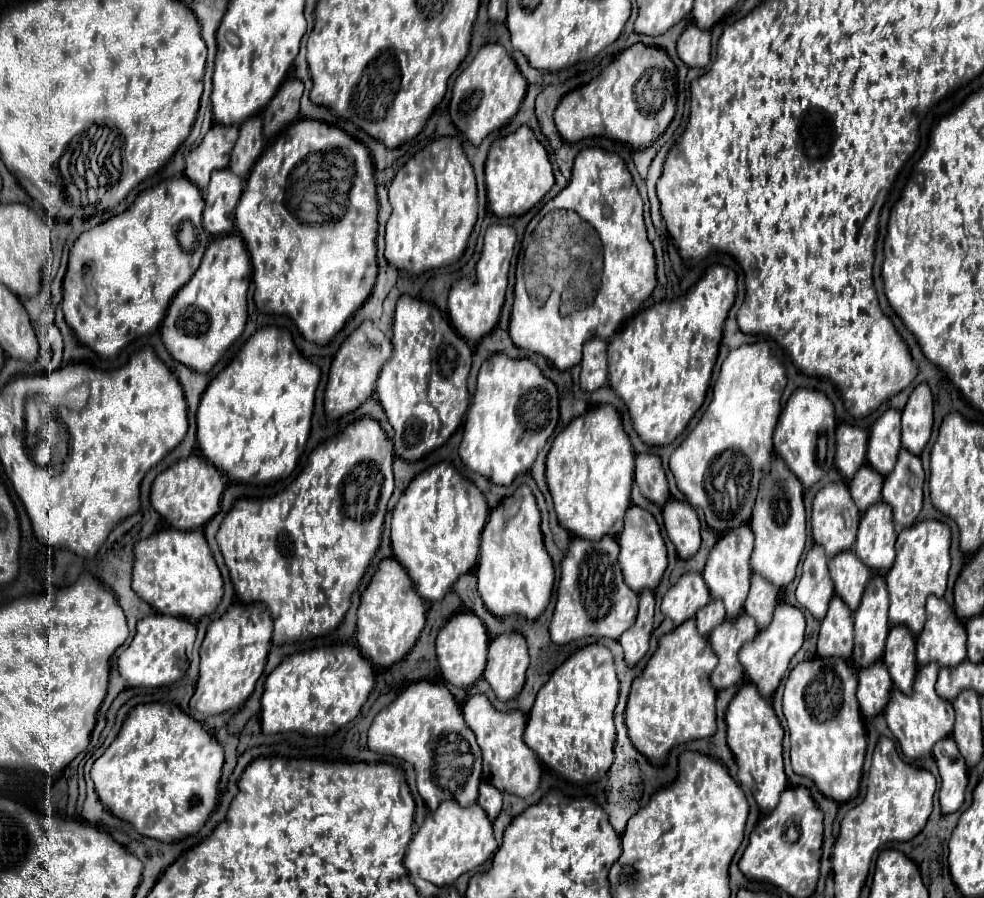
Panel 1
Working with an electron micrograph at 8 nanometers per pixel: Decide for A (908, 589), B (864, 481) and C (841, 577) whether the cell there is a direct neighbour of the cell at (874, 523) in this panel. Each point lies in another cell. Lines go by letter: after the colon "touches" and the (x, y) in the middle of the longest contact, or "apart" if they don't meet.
A: touches (895, 553)
B: touches (871, 505)
C: touches (862, 561)

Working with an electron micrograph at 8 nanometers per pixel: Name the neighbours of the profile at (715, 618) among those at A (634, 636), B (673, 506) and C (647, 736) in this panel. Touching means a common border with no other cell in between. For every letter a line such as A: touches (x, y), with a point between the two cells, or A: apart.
A: apart
B: apart
C: touches (698, 630)

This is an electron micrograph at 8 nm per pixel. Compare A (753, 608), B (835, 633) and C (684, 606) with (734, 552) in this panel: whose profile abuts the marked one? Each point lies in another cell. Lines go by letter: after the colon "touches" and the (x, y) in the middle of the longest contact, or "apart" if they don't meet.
A: touches (747, 593)
B: apart
C: touches (707, 586)

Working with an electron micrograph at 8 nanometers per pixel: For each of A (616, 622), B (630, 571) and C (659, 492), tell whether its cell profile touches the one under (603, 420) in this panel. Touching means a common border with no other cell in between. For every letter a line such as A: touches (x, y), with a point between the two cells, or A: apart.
A: touches (591, 539)
B: touches (623, 522)
C: touches (634, 468)

